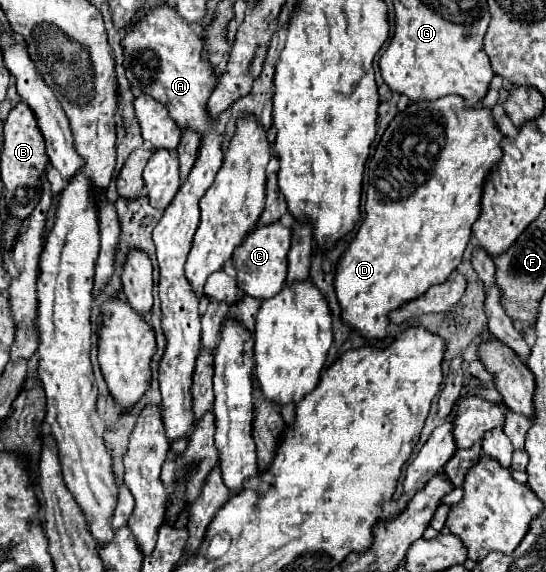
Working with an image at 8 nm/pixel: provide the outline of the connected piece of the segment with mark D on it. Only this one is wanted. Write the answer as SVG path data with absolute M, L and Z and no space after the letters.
M447 95L437 101L429 101L429 103L411 103L403 113L399 113L391 121L381 143L375 149L373 161L369 161L369 169L367 169L369 171L369 187L367 187L367 197L365 197L365 219L363 219L359 231L355 233L355 239L349 243L349 247L341 255L337 269L335 269L335 293L337 293L339 307L341 307L341 319L345 325L349 325L353 331L357 331L365 339L383 339L387 335L389 313L393 309L405 305L407 301L421 297L429 287L443 283L451 275L451 271L457 269L457 265L461 263L463 251L469 243L471 225L475 223L475 219L481 213L483 181L485 181L487 173L493 169L493 165L501 159L501 147L499 147L501 139L503 139L503 135L495 127L491 111L489 109L465 109L463 99L459 95Z

